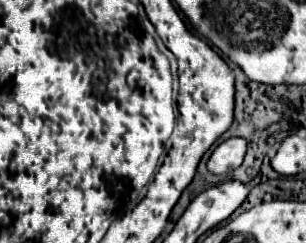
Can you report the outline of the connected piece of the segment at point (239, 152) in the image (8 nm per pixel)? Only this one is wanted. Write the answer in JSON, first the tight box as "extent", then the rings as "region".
{"extent":[208,137,246,175],"region":[[[230,137],[220,143],[208,159],[208,171],[214,175],[224,175],[242,165],[246,155],[246,141],[240,137]]]}

